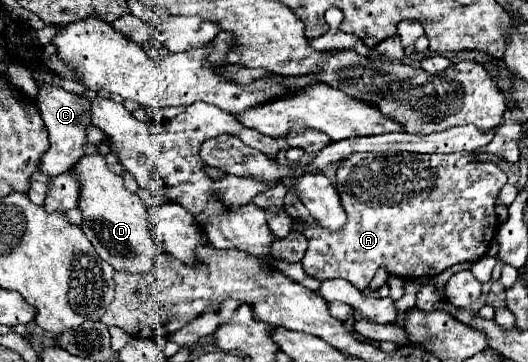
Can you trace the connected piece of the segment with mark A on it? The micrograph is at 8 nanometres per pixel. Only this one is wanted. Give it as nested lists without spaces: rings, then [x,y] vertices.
[[[403,151],[403,153],[353,153],[353,155],[349,155],[347,159],[343,159],[339,163],[337,183],[335,183],[341,205],[343,205],[343,209],[347,213],[345,225],[339,231],[329,231],[329,229],[321,229],[319,225],[307,225],[303,219],[293,219],[291,229],[301,231],[307,237],[307,243],[309,243],[305,257],[301,259],[303,269],[305,269],[307,275],[311,275],[311,277],[315,277],[319,281],[339,277],[339,279],[349,281],[353,287],[365,291],[379,267],[385,267],[387,273],[397,275],[401,279],[411,279],[411,277],[413,279],[425,279],[425,277],[439,275],[441,271],[449,269],[455,263],[477,261],[479,257],[483,257],[483,253],[487,251],[489,243],[493,241],[493,237],[495,237],[495,233],[499,229],[499,219],[497,219],[497,213],[495,213],[495,199],[497,199],[497,195],[499,195],[499,191],[503,189],[505,183],[507,183],[507,173],[499,165],[489,163],[489,161],[485,161],[485,163],[473,161],[471,153],[451,153],[451,155],[421,155],[421,153],[407,153],[407,151]]]

